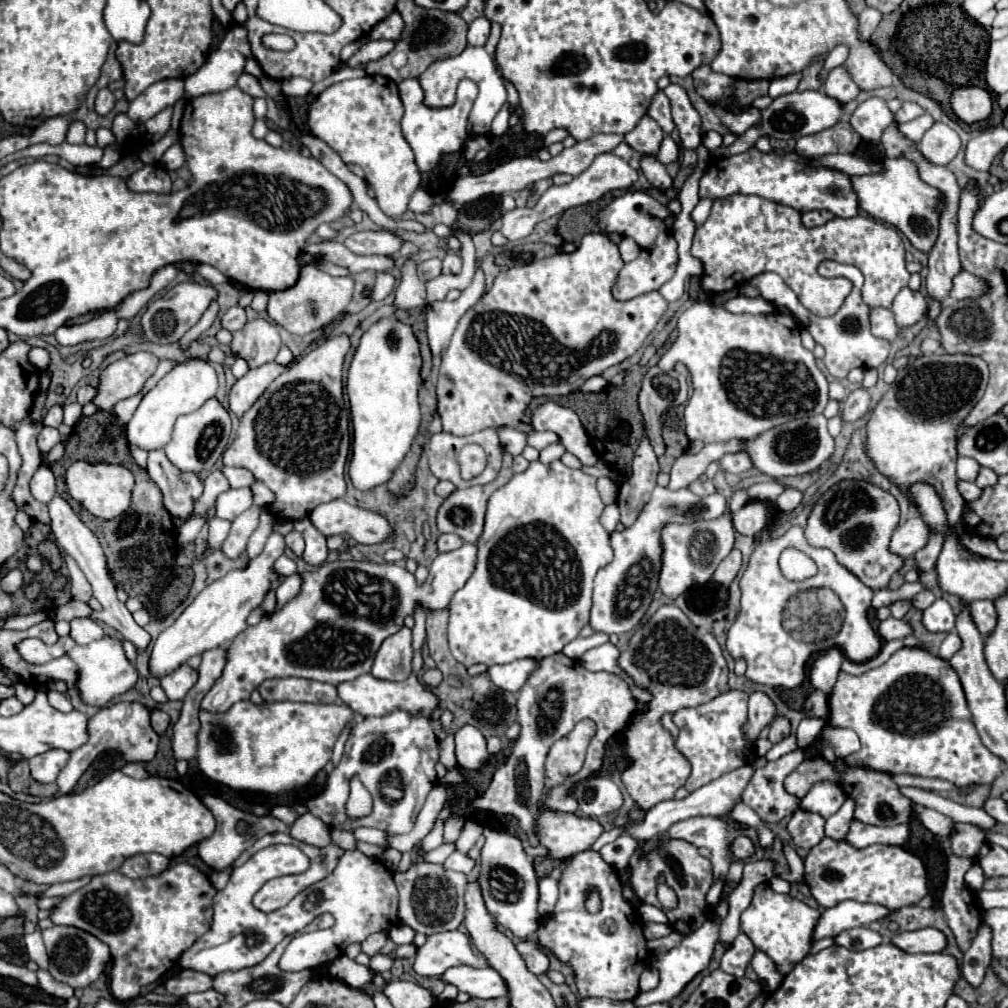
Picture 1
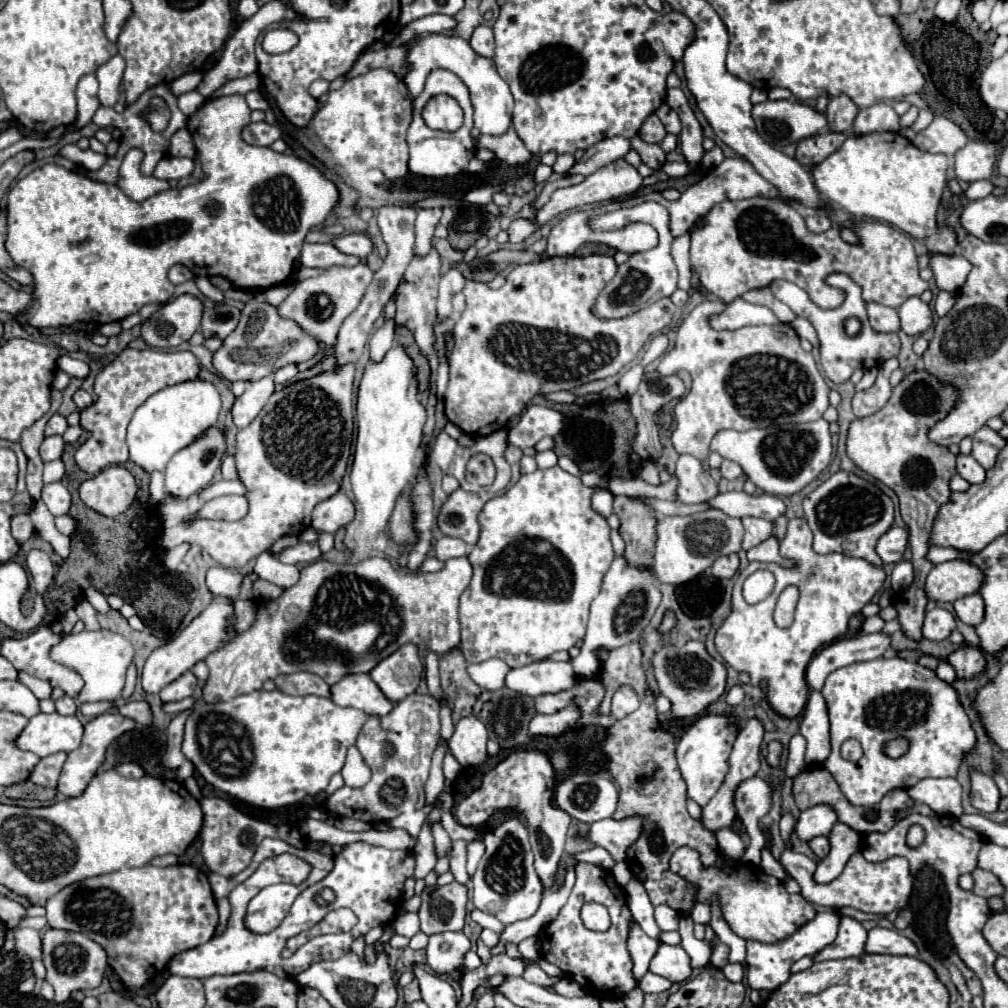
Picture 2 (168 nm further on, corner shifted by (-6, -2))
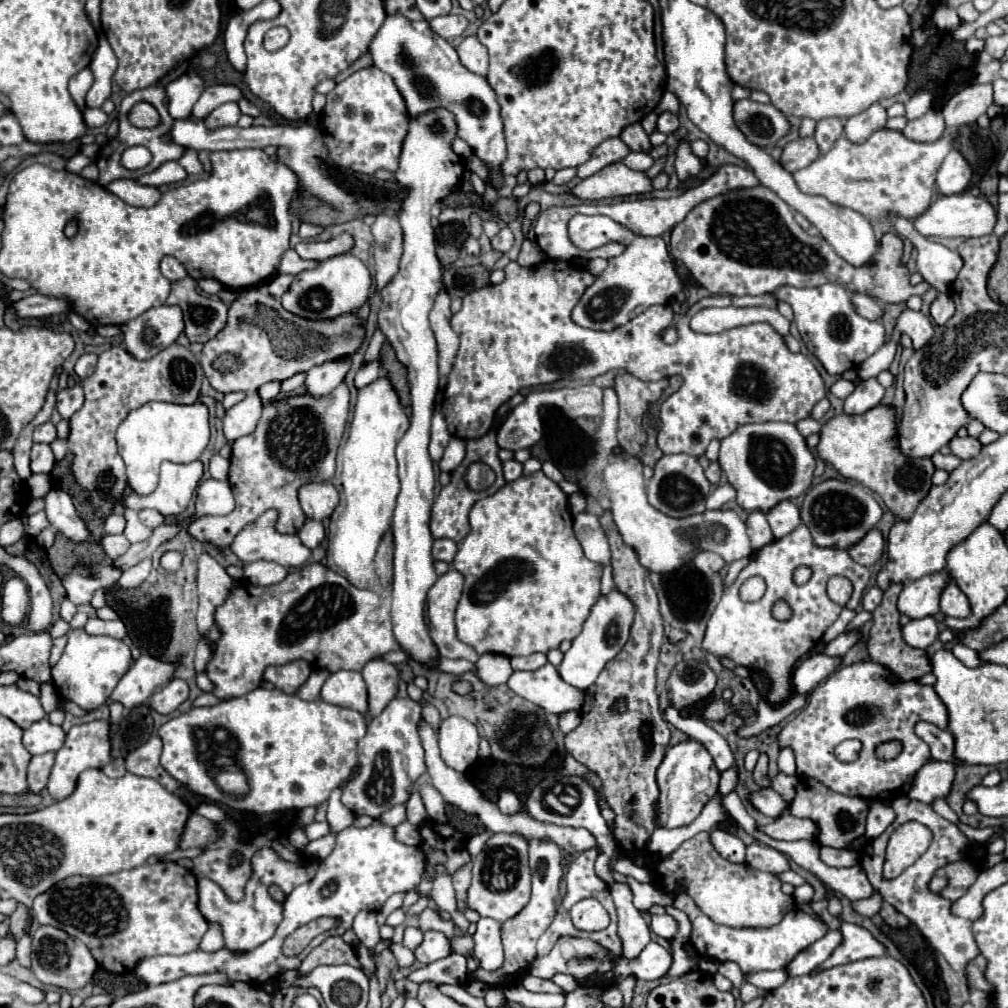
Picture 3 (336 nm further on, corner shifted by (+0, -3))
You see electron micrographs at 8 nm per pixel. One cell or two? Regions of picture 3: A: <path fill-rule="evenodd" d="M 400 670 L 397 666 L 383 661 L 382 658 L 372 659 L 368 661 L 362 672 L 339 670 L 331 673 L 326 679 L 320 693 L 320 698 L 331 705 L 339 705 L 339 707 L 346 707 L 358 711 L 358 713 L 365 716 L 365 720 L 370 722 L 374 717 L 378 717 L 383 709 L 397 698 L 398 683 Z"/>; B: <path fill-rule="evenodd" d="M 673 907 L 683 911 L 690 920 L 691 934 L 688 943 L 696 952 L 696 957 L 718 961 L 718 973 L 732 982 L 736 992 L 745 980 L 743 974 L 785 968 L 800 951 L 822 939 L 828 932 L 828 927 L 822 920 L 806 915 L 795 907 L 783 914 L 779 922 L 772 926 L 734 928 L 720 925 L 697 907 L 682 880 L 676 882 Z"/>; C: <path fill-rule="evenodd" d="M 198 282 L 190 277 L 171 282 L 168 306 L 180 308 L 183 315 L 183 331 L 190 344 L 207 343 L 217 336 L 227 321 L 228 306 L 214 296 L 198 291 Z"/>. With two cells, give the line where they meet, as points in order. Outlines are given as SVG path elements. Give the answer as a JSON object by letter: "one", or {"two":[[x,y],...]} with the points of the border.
{"A":{"two":[[361,672],[367,690],[365,715]]},"B":{"two":[[719,964],[726,960],[731,960],[743,973]]},"C":"one"}

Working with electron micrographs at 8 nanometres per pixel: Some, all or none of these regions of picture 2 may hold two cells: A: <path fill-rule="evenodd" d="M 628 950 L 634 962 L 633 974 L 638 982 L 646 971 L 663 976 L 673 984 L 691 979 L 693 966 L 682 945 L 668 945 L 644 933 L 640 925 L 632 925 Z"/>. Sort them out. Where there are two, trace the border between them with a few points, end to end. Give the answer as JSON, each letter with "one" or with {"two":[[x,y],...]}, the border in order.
{"A":{"two":[[662,942],[649,961],[649,970]]}}

